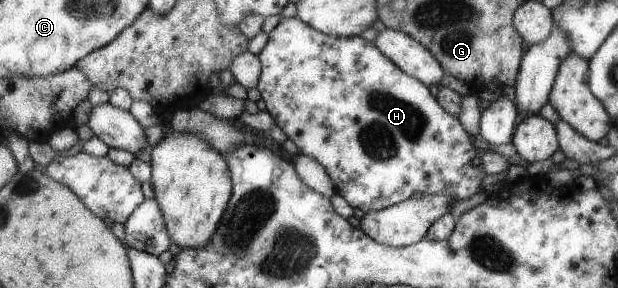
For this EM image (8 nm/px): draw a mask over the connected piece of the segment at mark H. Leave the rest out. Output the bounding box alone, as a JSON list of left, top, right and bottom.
[256,16,486,213]

